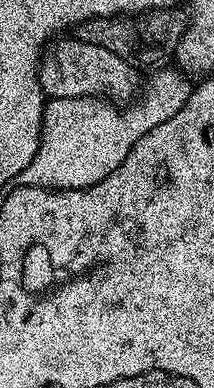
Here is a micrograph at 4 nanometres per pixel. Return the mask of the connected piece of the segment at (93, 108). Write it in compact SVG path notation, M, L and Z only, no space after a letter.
M154 73L151 80L153 86L145 86L140 97L126 105L122 114L116 110L118 107L112 101L102 100L100 97L48 99L43 112L41 139L35 152L35 161L17 181L37 182L39 188L94 186L99 180L103 180L103 176L115 172L115 168L123 164L129 149L135 145L133 138L139 141L137 134L144 136L145 126L155 128L170 114L179 112L189 99L190 87L185 87L186 79L180 73Z

